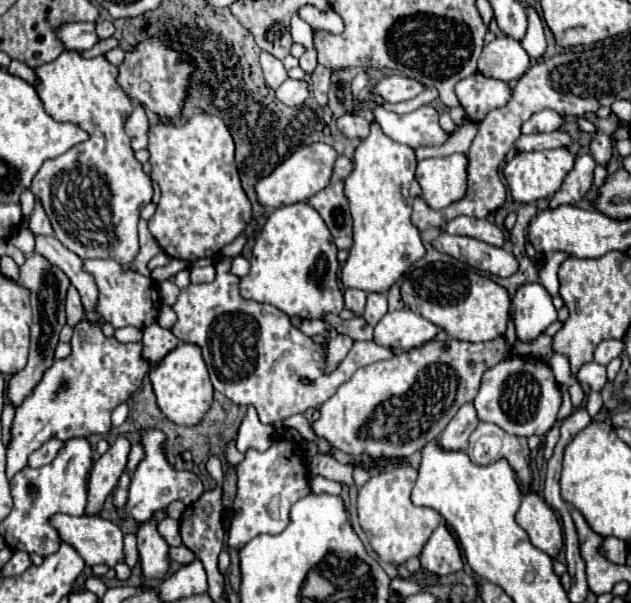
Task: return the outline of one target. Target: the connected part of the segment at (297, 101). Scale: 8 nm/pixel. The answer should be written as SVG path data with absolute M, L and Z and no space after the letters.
M287 79L277 87L275 95L281 103L289 107L303 105L305 99L309 97L309 83L305 79Z

